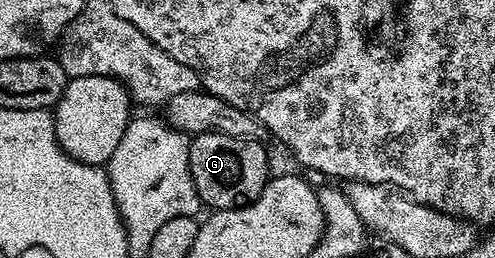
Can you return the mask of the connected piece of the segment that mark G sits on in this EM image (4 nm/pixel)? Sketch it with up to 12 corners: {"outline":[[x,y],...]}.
{"outline":[[190,138],[199,203],[233,210],[271,173],[261,141]]}

